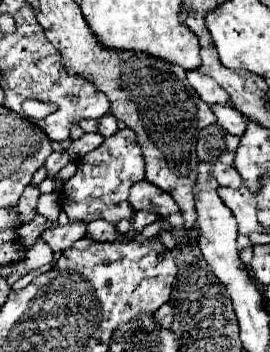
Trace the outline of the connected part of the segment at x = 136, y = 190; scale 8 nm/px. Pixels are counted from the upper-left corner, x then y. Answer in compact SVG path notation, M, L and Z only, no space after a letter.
M141 180L131 186L129 192L129 202L135 210L149 210L159 216L163 216L173 228L183 228L183 216L179 212L179 206L175 200L163 192L161 188L153 186L147 180Z

